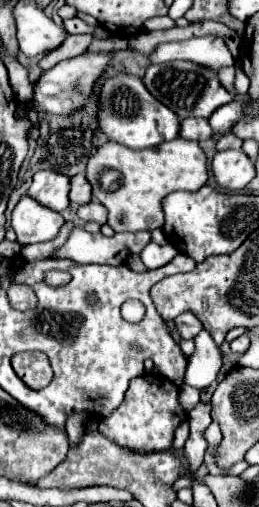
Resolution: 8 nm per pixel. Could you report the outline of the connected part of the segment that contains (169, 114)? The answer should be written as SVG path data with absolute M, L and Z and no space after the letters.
M120 73L104 83L100 95L100 129L116 141L132 149L148 149L160 145L160 141L172 141L180 133L180 119L174 111L162 105L156 97L148 93L144 83L134 77Z

